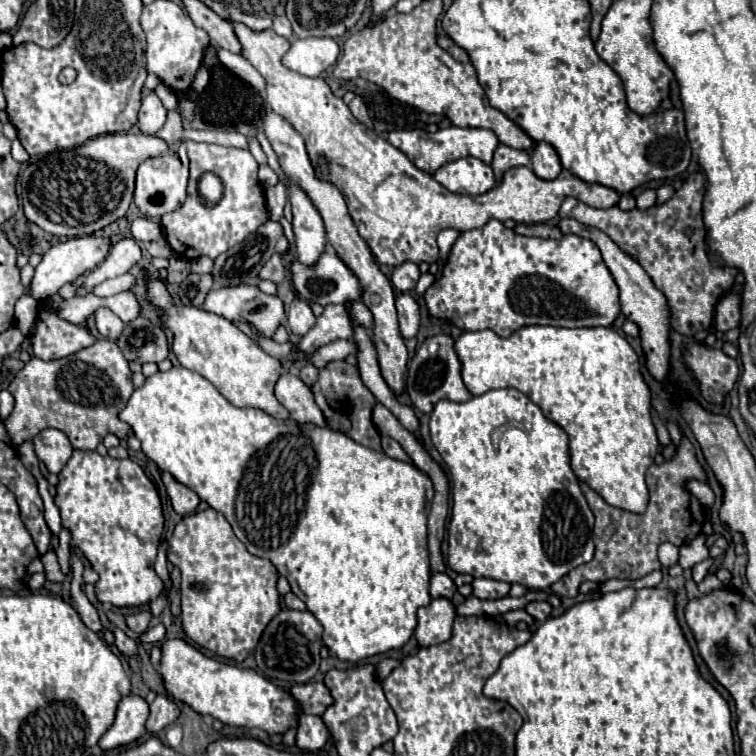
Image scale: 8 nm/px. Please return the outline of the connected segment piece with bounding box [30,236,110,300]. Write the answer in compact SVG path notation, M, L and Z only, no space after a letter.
M82 236L82 238L72 238L68 242L60 242L52 246L44 256L42 262L36 266L32 284L30 284L30 294L36 300L48 298L48 294L56 294L64 284L74 282L78 276L82 276L88 270L94 270L108 254L110 250L110 240L108 238L94 238L94 236Z

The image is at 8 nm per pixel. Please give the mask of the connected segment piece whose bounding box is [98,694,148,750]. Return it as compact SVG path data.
M128 694L120 700L114 724L104 732L98 746L102 750L114 750L118 746L128 746L146 734L144 722L148 718L148 704L144 698Z

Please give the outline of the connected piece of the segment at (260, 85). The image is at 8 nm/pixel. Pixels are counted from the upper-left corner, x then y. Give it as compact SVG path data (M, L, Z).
M218 50L218 58L220 62L230 70L234 72L236 76L240 76L244 82L248 82L260 96L264 96L264 90L266 90L266 82L262 78L262 74L244 58L244 56L238 56L238 54L232 54L228 50Z

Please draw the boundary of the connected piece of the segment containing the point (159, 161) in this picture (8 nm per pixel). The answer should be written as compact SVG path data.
M164 154L156 158L148 158L140 164L138 174L136 174L136 192L134 192L134 204L138 210L150 218L158 220L162 214L168 214L184 204L184 198L187 196L188 168L185 168L180 162L178 156Z

